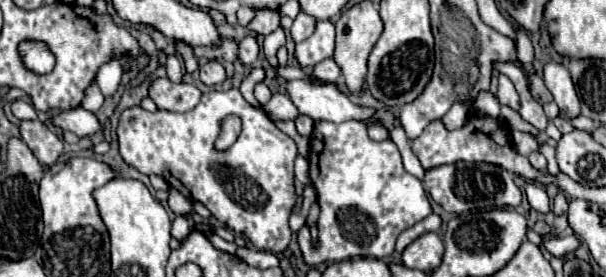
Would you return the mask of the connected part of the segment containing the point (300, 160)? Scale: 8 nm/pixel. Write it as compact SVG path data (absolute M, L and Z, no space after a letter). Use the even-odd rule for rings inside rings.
M297 155L297 159L295 159L295 177L297 177L301 183L311 183L309 177L307 177L307 169L309 169L307 159L305 159L303 155Z

